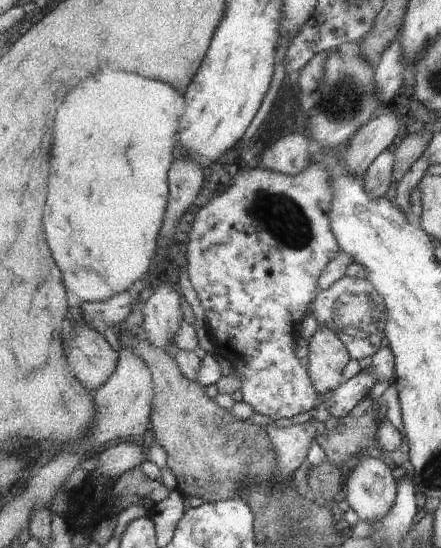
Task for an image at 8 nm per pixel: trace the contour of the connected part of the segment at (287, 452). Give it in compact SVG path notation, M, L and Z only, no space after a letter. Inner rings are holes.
M309 420L300 425L288 427L277 427L274 423L265 426L265 431L270 434L272 443L276 448L277 455L277 476L275 480L284 484L289 476L299 470L306 462L311 442L316 440L318 422Z

